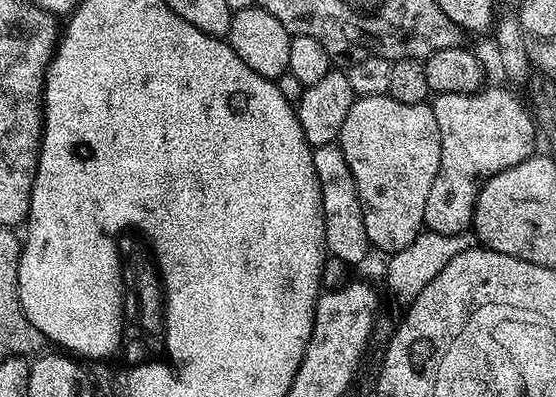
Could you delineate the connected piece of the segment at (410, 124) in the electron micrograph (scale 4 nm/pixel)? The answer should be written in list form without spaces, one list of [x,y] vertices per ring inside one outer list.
[[[388,95],[357,97],[347,111],[339,144],[351,175],[355,175],[370,246],[392,255],[415,243],[423,231],[431,183],[439,175],[441,140],[432,104],[399,103]]]

